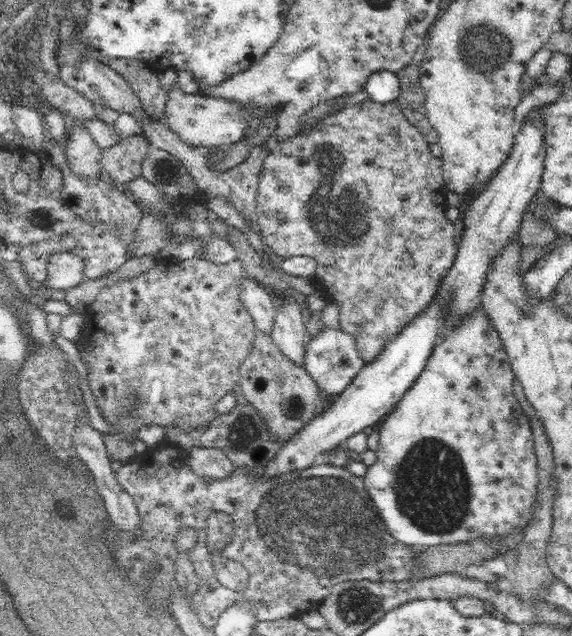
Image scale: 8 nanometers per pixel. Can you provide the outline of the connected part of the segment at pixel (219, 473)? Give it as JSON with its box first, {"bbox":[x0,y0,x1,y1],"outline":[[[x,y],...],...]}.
{"bbox":[187,446,233,480],"outline":[[[193,446],[187,456],[187,464],[193,468],[197,476],[211,478],[211,480],[225,480],[233,474],[233,462],[227,458],[227,454],[219,448],[203,448]]]}

